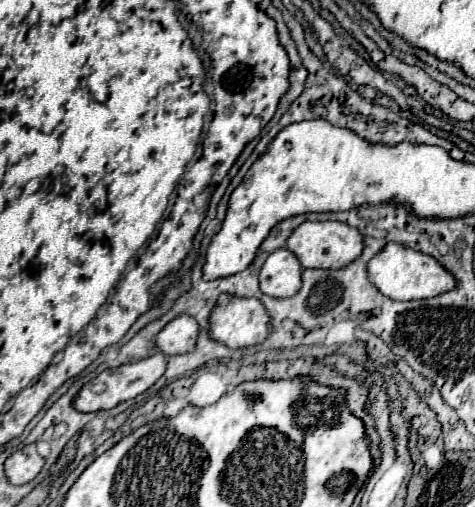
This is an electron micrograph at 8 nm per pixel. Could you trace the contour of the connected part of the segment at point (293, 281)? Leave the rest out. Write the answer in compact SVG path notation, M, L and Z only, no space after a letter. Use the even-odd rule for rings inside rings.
M280 248L272 252L260 270L260 290L272 298L288 298L300 290L302 266L298 258Z

